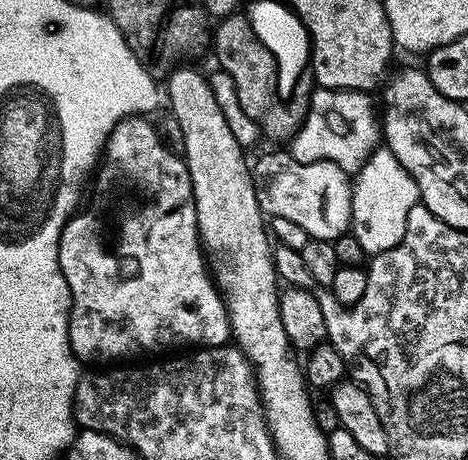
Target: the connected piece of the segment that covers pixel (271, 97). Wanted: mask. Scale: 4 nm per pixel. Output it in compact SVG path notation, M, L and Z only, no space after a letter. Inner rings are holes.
M259 49L257 55L265 55L265 61L243 61L239 55L237 59L225 59L223 64L229 67L225 73L231 75L231 79L235 83L235 91L239 95L239 103L243 103L243 111L247 111L247 115L251 115L251 119L255 119L257 125L261 126L261 132L266 138L274 137L275 140L281 141L292 138L293 134L301 128L301 124L305 122L305 116L309 110L309 95L315 88L313 80L313 70L308 69L303 73L303 77L297 77L295 84L291 85L287 95L281 95L281 87L279 87L279 59L275 53L265 53L263 49Z

